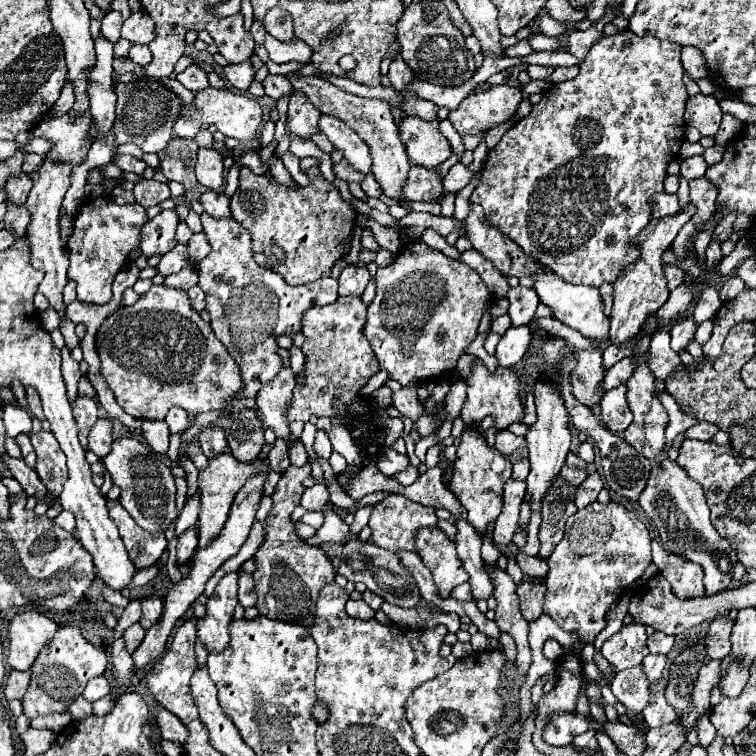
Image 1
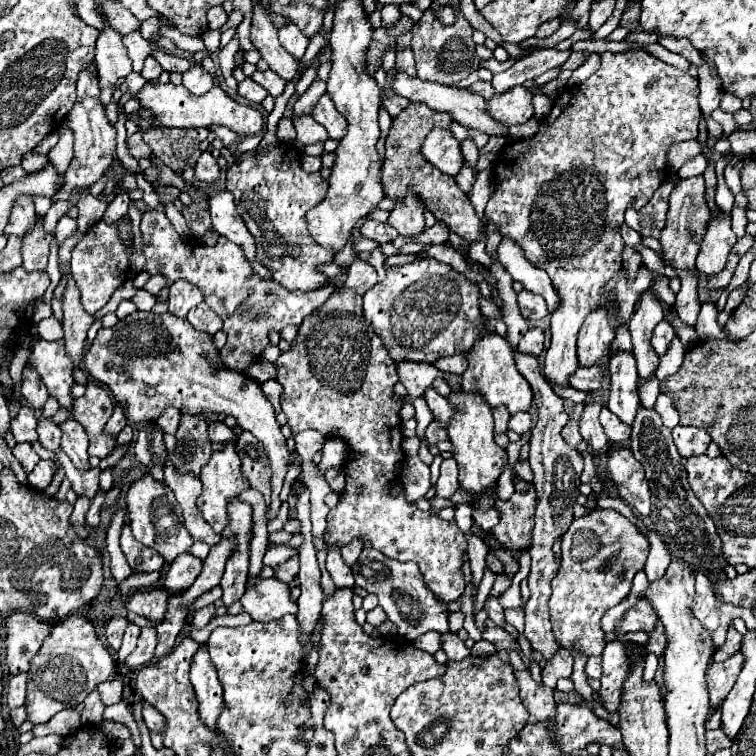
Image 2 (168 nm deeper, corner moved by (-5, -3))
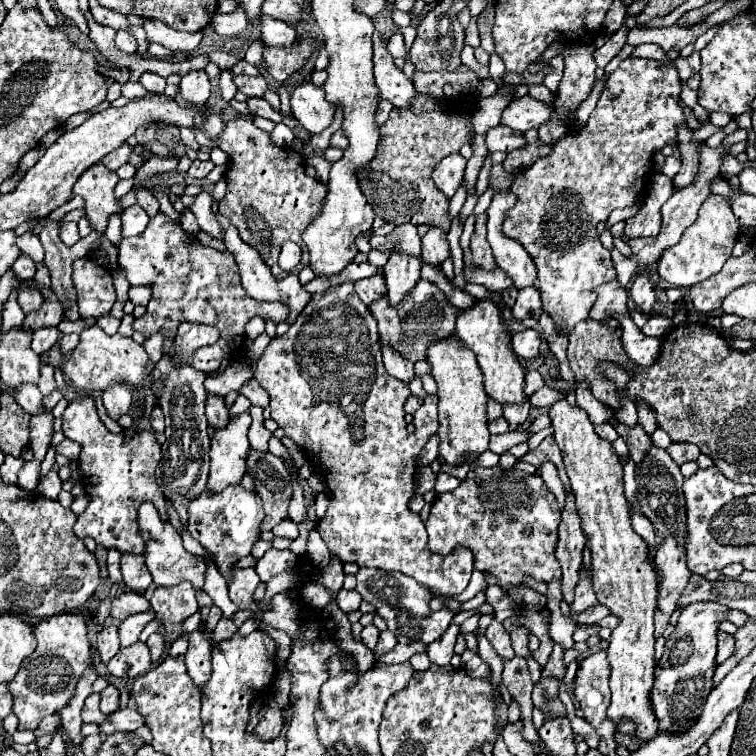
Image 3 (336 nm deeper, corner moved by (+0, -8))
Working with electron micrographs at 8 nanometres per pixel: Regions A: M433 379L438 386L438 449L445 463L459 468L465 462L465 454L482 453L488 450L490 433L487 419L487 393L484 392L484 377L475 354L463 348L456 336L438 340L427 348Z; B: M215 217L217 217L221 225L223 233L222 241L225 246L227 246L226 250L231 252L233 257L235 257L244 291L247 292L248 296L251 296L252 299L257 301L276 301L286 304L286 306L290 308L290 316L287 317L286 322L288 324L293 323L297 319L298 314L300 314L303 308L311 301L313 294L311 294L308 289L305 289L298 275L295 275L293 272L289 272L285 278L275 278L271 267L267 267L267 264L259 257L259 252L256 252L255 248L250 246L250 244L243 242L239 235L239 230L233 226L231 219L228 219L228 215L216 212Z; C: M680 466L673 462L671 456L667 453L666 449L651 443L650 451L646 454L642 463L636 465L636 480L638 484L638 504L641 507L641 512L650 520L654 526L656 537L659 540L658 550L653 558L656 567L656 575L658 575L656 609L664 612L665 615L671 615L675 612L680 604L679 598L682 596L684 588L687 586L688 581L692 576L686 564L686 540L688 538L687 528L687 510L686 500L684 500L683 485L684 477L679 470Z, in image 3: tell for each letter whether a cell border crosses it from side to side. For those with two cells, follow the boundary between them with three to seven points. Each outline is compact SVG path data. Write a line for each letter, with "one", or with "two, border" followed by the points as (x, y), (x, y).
A: one
B: one
C: two, border (659, 541), (668, 536), (673, 536), (684, 546)

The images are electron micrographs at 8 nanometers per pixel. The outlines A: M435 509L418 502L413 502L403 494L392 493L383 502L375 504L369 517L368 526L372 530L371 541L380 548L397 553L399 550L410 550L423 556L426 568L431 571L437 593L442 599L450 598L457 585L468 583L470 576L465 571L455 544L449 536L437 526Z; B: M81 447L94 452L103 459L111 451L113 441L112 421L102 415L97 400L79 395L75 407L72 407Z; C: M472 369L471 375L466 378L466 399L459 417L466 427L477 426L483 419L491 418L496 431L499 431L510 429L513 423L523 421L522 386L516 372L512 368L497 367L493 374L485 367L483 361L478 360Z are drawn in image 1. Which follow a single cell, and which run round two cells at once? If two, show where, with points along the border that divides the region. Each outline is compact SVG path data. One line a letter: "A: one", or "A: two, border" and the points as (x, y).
A: two, border (436, 525), (421, 526), (416, 531), (413, 539), (414, 546), (418, 552)
B: two, border (101, 414), (87, 433), (88, 448)
C: one

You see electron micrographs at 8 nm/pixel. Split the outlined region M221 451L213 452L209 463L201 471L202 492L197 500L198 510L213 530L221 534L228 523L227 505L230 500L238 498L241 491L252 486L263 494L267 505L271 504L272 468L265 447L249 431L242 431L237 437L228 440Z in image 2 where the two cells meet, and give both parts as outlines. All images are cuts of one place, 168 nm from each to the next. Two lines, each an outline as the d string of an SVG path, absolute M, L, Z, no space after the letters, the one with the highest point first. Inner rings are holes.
M242 431L236 438L236 452L241 460L244 477L253 489L263 494L267 505L271 504L272 468L263 443L249 431Z
M237 438L228 440L226 446L221 451L213 452L209 463L207 463L201 471L202 492L197 500L198 510L204 516L204 519L213 530L213 532L221 534L228 523L227 505L230 500L238 498L241 491L245 491L250 487L250 482L243 475L241 469L242 464L238 453L236 452Z

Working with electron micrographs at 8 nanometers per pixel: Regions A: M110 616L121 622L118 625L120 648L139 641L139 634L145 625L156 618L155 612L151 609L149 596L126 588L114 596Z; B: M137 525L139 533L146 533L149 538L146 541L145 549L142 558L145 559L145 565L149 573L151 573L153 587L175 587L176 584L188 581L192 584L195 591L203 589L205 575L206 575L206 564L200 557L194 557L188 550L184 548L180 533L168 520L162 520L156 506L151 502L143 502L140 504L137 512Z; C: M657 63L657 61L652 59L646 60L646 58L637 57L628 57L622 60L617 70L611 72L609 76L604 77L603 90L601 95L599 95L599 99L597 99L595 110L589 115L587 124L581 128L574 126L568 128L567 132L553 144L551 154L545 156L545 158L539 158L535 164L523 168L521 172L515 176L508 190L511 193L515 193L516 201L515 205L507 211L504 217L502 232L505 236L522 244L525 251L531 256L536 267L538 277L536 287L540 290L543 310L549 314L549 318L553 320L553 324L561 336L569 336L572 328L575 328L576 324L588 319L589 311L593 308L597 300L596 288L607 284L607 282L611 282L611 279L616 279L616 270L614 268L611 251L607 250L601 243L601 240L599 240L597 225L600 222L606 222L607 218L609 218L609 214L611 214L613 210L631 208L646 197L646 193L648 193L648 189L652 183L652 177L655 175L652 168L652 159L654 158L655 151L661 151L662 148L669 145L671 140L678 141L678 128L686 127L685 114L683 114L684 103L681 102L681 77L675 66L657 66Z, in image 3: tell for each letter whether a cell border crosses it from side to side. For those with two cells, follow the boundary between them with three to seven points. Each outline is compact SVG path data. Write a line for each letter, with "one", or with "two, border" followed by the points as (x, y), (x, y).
A: two, border (150, 609), (131, 614), (120, 621)
B: one
C: one

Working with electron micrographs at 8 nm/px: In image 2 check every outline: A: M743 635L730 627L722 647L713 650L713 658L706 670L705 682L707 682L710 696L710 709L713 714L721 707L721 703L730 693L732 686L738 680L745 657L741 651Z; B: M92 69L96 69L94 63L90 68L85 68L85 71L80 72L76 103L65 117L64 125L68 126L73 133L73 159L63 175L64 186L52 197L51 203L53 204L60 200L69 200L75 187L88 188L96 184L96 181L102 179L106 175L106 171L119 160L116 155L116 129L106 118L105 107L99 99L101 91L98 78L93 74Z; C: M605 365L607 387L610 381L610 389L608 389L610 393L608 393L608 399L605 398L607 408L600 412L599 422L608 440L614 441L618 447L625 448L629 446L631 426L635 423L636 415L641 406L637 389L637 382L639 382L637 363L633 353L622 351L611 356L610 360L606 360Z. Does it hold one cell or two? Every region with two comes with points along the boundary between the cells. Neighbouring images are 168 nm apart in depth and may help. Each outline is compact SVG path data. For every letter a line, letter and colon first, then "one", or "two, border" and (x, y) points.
A: two, border (740, 650), (723, 661), (712, 661)
B: one
C: two, border (607, 408), (623, 423), (630, 426)

